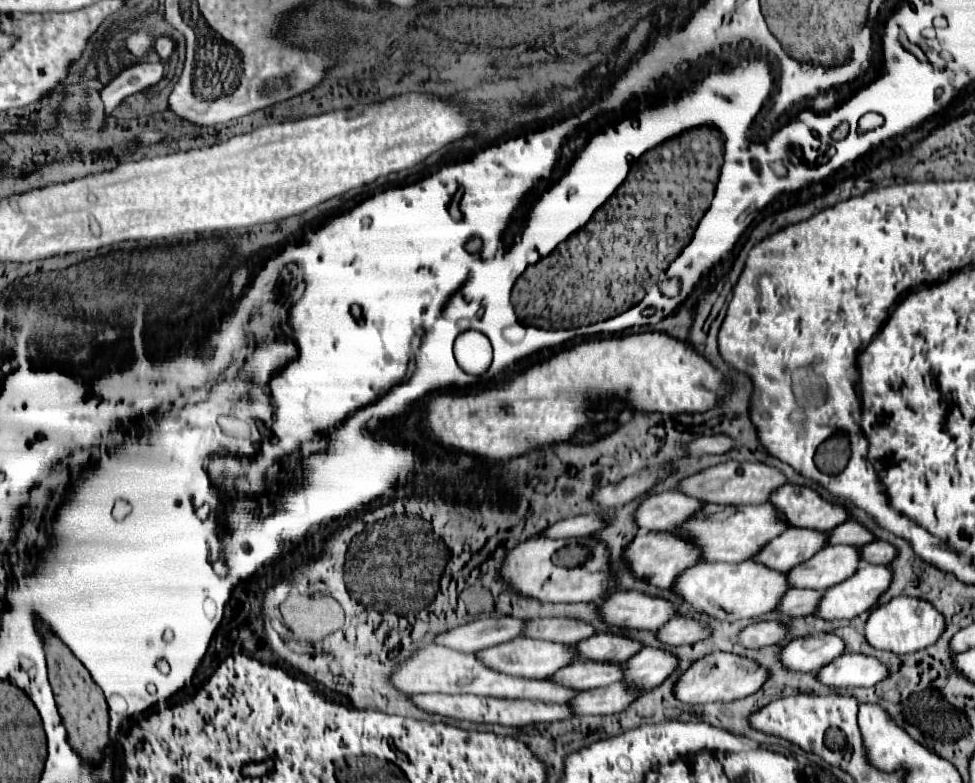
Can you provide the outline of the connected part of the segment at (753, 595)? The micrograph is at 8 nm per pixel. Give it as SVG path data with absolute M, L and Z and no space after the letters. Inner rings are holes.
M756 561L744 563L700 563L696 569L688 569L680 581L672 587L676 593L684 597L696 609L702 609L706 615L716 617L720 621L736 621L736 619L758 619L766 613L772 613L782 597L788 593L788 573L770 569Z

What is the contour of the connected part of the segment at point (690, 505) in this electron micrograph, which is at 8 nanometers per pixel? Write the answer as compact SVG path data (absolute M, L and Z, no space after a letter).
M666 491L646 497L636 521L640 531L674 531L686 521L692 521L704 505L704 501L684 495L682 491Z

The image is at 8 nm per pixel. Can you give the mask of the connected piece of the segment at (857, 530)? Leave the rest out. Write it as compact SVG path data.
M846 521L844 525L838 525L836 529L830 531L832 533L832 543L830 545L856 545L856 547L864 547L872 541L876 541L874 533L870 529L866 529L862 523L858 521Z

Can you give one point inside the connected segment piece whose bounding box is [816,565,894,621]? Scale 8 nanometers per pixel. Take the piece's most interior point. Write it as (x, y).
(849, 599)

